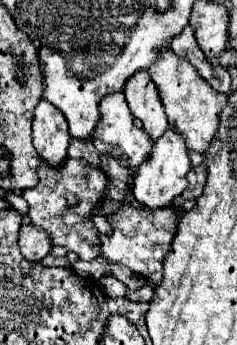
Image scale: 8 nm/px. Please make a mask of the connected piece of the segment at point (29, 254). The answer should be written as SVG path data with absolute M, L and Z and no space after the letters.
M23 225L19 231L19 247L21 247L21 255L27 261L39 263L51 249L49 235L33 225Z

